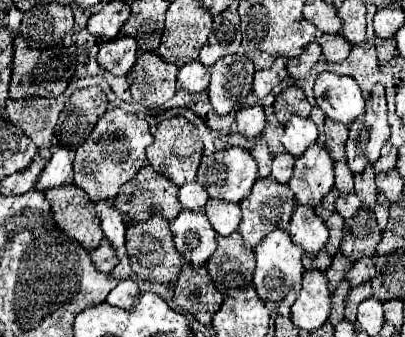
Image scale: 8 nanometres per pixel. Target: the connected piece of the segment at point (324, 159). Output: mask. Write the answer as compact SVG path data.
M312 144L300 158L296 158L292 180L288 182L296 204L316 208L324 194L334 186L334 162L326 148Z

